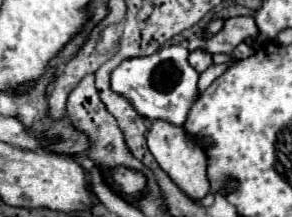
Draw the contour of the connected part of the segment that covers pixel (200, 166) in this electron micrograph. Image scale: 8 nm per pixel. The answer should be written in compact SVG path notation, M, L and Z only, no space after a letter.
M155 120L147 134L147 144L159 166L191 200L203 200L211 192L211 184L207 178L207 154L189 136L185 136L183 128L173 126L165 120Z

